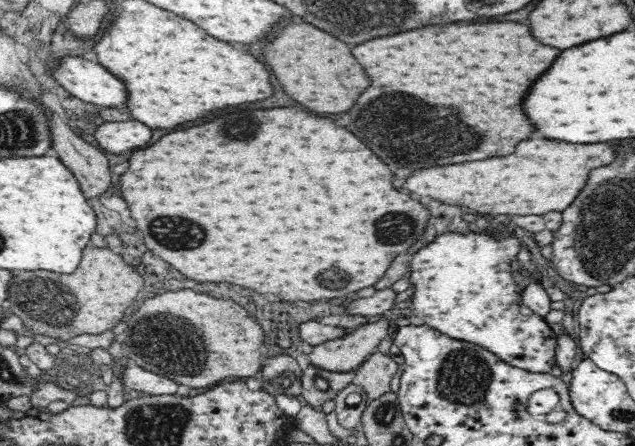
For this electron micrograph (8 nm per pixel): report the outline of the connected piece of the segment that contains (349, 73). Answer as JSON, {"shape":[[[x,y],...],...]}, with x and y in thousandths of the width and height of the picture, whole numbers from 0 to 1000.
{"shape":[[[488,54],[447,58],[428,90],[416,94],[413,126],[422,130],[422,148],[428,148],[450,211],[494,251],[548,251],[567,206],[583,188],[570,148],[551,121],[551,108]]]}

